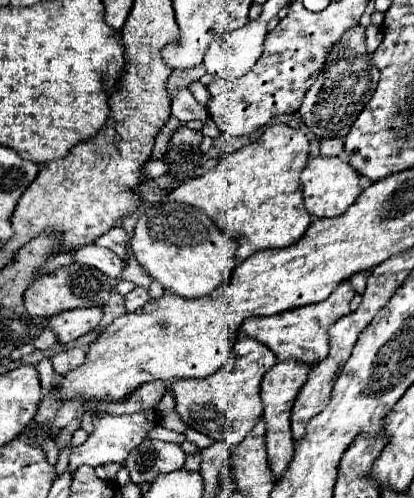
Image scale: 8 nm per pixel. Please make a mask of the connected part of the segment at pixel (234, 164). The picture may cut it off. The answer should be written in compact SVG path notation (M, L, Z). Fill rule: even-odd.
M286 124L268 126L256 142L224 156L210 172L186 180L172 190L168 198L196 206L216 220L216 224L238 242L236 264L240 264L258 250L286 248L304 236L312 222L304 208L300 186L308 152L310 144L302 130Z

